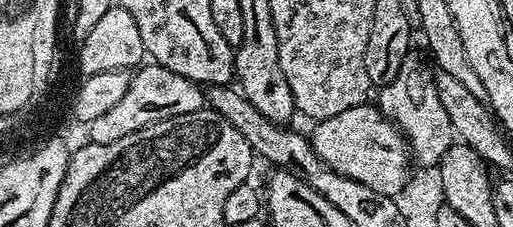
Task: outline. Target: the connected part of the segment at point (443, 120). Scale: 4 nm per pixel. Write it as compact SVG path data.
M411 51L404 57L404 67L399 74L395 75L391 83L378 90L379 97L375 99L380 112L402 133L410 148L412 160L420 168L438 166L442 156L455 141L451 119L439 100L436 76L432 70L423 73L424 67L417 51Z

